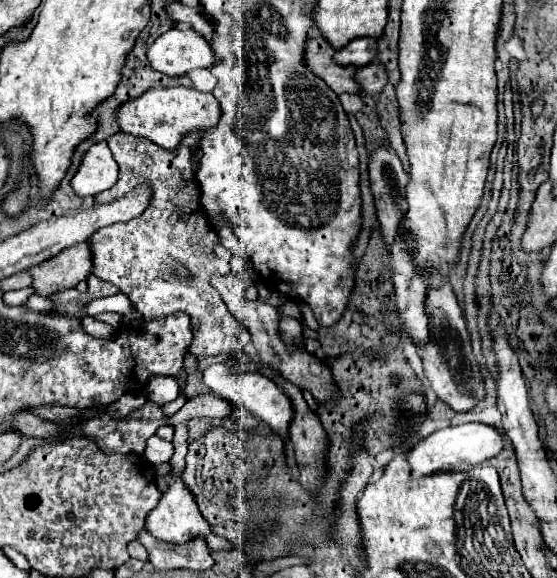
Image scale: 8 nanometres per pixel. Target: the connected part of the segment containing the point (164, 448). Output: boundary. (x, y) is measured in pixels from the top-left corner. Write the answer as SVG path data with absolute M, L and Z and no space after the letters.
M153 435L147 439L147 447L145 447L145 457L153 463L153 465L161 465L167 463L173 457L173 445L163 441L161 437Z

